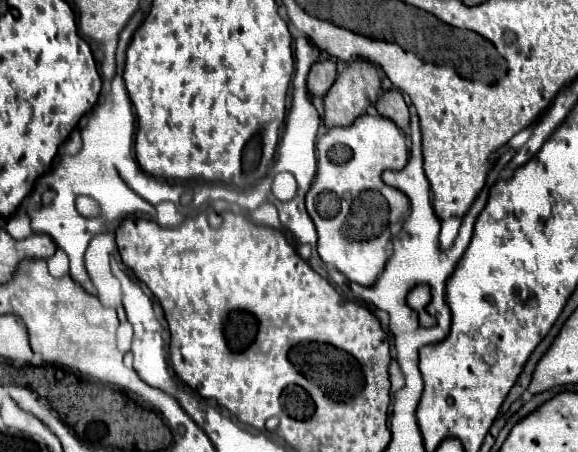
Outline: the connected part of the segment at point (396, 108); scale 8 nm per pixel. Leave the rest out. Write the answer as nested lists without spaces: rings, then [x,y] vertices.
[[[388,90],[382,94],[382,98],[376,102],[376,110],[390,118],[398,128],[406,128],[408,126],[408,104],[404,102],[404,96],[400,90]]]

